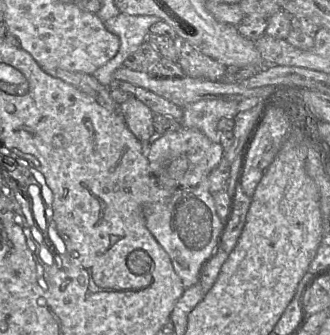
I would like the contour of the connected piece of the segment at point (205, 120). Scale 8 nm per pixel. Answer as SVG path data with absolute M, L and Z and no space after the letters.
M212 99L191 103L183 108L183 117L179 121L181 127L201 131L212 142L220 143L221 131L217 123L222 118L232 118L241 112L237 102Z

